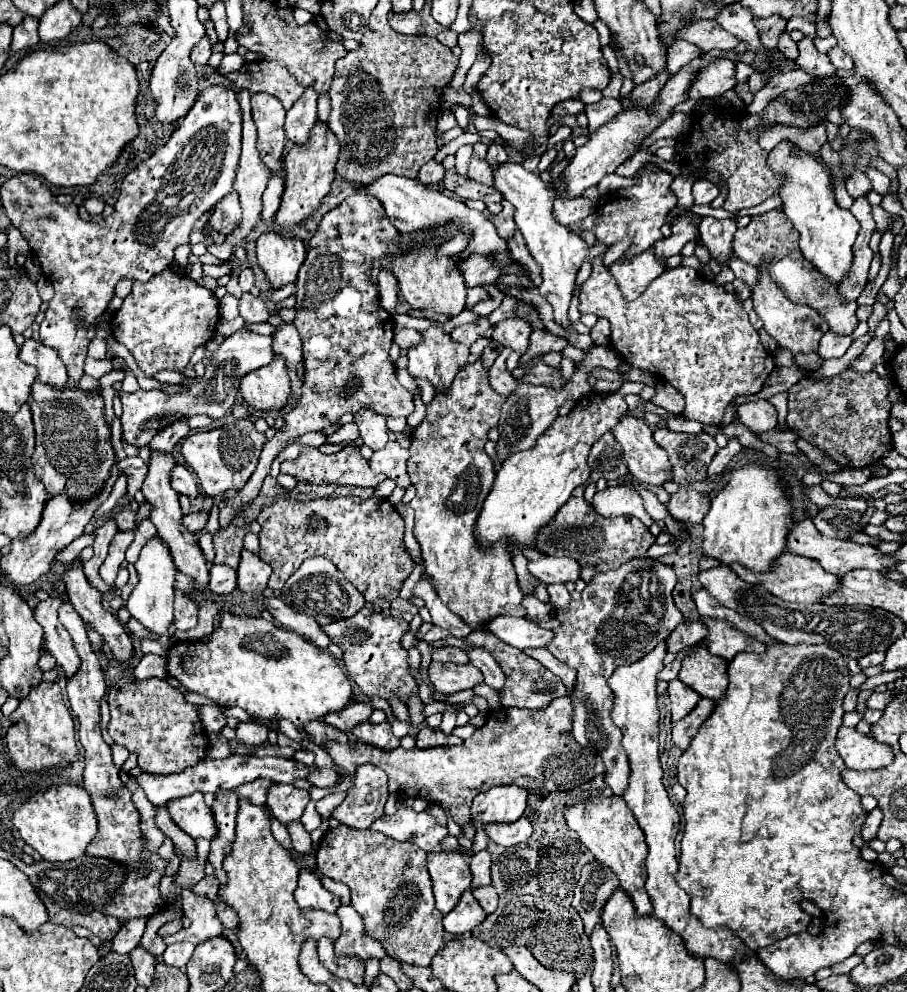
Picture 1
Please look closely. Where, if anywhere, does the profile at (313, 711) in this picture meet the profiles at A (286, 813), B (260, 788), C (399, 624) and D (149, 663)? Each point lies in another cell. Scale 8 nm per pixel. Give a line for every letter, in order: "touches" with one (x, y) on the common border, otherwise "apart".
A: apart
B: apart
C: touches (347, 675)
D: touches (166, 665)

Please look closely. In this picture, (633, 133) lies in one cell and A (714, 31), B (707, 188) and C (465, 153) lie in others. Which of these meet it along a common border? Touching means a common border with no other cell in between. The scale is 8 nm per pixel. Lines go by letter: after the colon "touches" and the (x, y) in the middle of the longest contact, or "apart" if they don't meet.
A: touches (719, 50)
B: apart
C: apart

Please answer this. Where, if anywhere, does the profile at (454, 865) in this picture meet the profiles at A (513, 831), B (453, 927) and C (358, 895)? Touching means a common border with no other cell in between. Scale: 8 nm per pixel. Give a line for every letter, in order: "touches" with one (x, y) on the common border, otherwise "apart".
A: apart
B: touches (456, 903)
C: touches (432, 888)

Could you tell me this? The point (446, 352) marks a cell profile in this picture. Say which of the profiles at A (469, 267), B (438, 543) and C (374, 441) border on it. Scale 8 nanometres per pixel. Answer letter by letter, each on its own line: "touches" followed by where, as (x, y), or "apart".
A: apart
B: touches (453, 379)
C: apart

